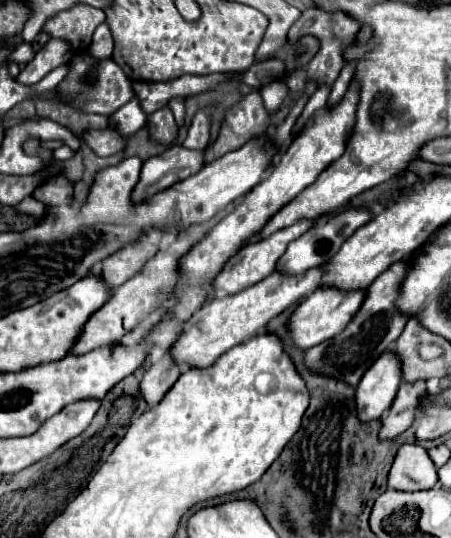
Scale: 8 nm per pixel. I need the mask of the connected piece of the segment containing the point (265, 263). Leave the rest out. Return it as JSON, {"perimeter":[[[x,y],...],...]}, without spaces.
{"perimeter":[[[299,220],[299,222],[295,222],[287,228],[281,228],[281,230],[273,232],[271,236],[267,236],[267,238],[255,242],[255,244],[249,244],[249,246],[241,248],[241,252],[237,252],[237,256],[233,256],[233,260],[229,260],[229,264],[225,264],[221,276],[217,276],[217,284],[213,284],[213,288],[223,290],[225,294],[233,294],[233,292],[239,292],[241,288],[247,288],[251,284],[261,282],[263,278],[267,278],[275,270],[275,266],[277,266],[279,258],[283,256],[285,248],[289,246],[289,242],[295,240],[297,236],[305,234],[313,226],[315,226],[313,220]]]}

